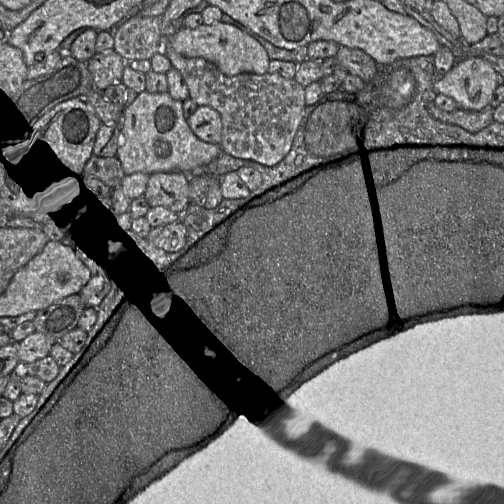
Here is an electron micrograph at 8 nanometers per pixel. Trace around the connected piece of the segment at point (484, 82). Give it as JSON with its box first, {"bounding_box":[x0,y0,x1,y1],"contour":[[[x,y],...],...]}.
{"bounding_box":[433,56,499,111],"contour":[[[481,56],[466,57],[457,60],[447,74],[438,77],[433,88],[435,94],[443,94],[455,100],[459,109],[481,111],[489,107],[499,78],[497,72]]]}

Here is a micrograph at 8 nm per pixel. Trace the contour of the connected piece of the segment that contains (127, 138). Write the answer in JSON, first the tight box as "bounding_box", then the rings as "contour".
{"bounding_box":[116,91,221,175],"contour":[[[143,91],[137,95],[132,104],[123,109],[116,157],[125,175],[136,172],[149,175],[157,172],[201,173],[221,153],[220,145],[204,142],[192,132],[183,114],[183,102],[173,99],[168,91],[157,94]]]}

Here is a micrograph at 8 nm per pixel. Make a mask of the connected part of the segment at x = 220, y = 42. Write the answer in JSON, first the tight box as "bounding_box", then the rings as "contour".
{"bounding_box":[169,22,270,76],"contour":[[[223,22],[202,24],[197,28],[182,27],[169,38],[169,44],[184,57],[199,57],[211,62],[227,76],[243,73],[262,75],[268,72],[270,59],[265,48],[248,33]]]}

